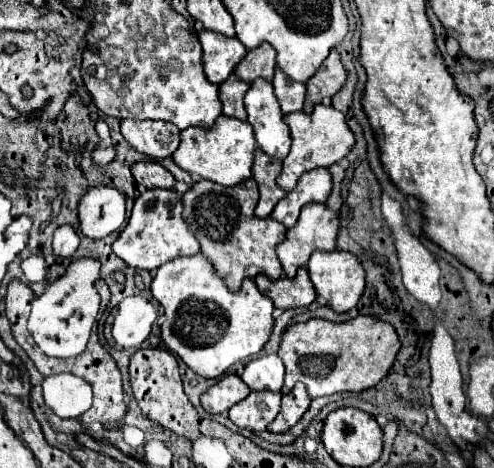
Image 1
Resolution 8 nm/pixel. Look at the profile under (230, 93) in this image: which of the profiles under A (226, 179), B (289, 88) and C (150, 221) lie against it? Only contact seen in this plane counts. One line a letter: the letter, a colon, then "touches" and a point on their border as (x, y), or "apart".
A: touches (234, 117)
B: apart
C: apart

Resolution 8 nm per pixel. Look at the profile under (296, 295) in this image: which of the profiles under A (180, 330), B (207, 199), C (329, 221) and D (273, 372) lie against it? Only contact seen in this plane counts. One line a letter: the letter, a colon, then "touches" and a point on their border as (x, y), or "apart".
A: touches (263, 293)
B: touches (268, 277)
C: touches (295, 273)
D: apart

